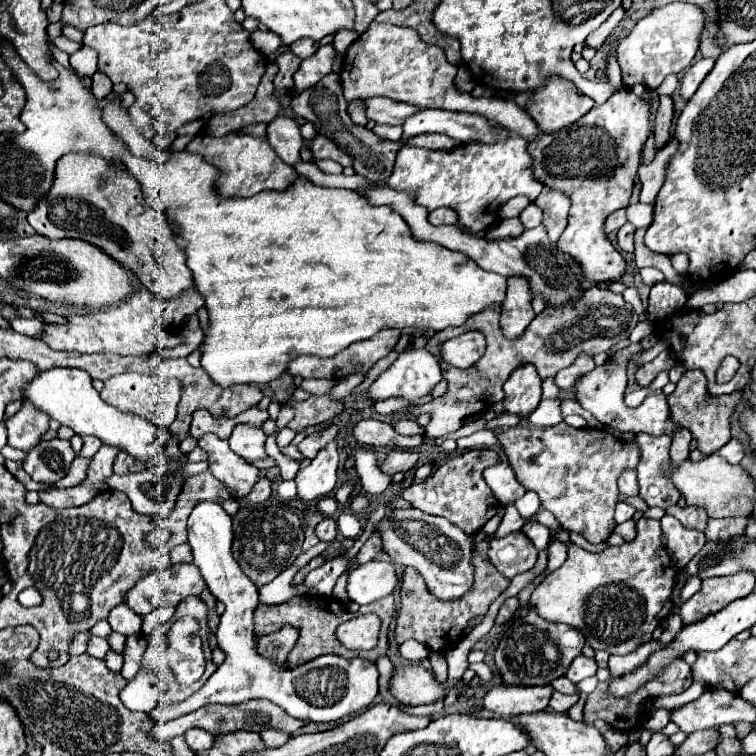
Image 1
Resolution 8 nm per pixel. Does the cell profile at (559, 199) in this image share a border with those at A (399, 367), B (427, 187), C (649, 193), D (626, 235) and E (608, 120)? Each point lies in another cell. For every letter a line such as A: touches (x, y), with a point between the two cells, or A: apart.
A: apart
B: touches (540, 192)
C: apart
D: apart
E: touches (569, 208)

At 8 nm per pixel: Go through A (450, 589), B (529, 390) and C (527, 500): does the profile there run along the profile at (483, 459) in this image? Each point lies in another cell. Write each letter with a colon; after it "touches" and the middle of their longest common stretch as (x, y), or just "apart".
A: touches (447, 519)
B: apart
C: apart

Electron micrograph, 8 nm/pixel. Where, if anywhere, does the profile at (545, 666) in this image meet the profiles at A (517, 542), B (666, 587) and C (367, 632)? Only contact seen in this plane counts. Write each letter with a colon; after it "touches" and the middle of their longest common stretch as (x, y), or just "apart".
A: apart
B: touches (559, 622)
C: apart

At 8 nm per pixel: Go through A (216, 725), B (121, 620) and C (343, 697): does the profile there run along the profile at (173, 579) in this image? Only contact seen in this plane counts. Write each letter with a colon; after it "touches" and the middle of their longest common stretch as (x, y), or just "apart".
A: apart
B: touches (132, 609)
C: touches (201, 574)

